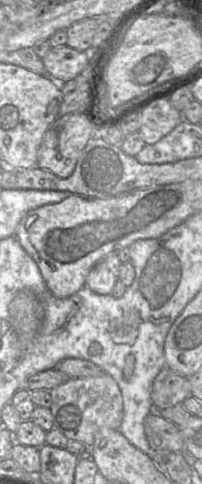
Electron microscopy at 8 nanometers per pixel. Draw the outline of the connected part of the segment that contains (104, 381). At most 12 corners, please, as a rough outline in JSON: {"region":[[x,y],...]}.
{"region":[[68,378],[50,390],[53,429],[92,446],[119,429],[115,379]]}

